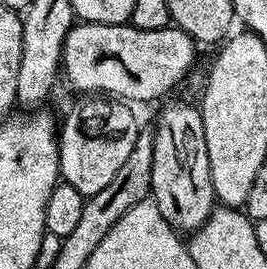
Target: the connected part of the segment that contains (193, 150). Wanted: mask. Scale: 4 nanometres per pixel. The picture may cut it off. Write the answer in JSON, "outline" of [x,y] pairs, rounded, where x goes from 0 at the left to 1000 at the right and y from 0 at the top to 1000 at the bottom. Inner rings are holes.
{"outline":[[[633,390],[588,435],[577,494],[577,602],[566,606],[566,743],[596,770],[596,799],[640,848],[708,874],[753,848],[805,773],[790,621],[775,606],[775,517],[760,502],[749,401],[723,390]]]}

